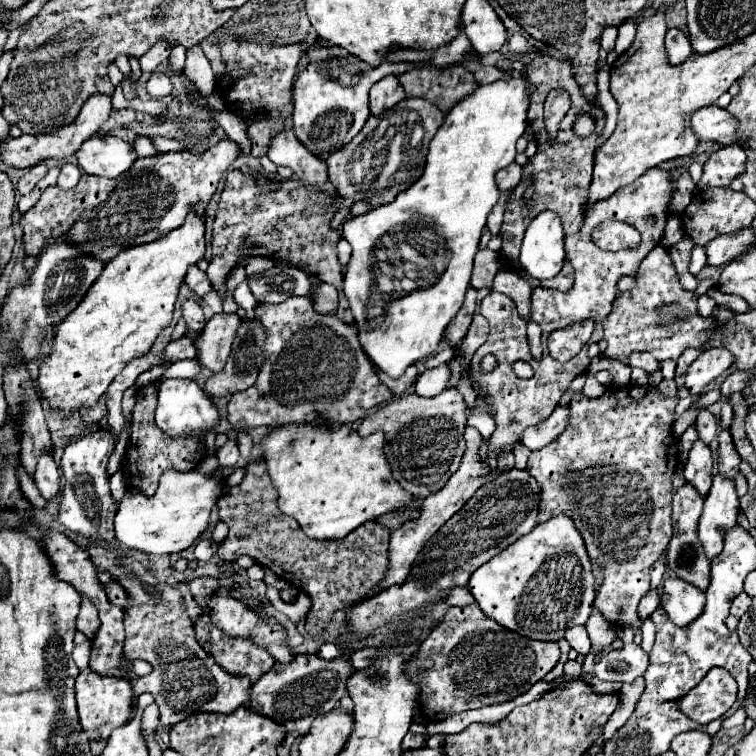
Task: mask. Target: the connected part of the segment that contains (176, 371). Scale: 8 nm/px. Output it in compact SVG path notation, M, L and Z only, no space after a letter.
M181 360L181 362L173 362L161 376L161 380L167 378L197 378L201 372L199 362L197 360Z

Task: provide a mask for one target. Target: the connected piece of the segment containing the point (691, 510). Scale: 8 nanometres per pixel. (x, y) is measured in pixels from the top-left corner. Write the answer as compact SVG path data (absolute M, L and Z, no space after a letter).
M685 484L683 488L677 490L675 498L673 498L673 538L669 542L667 548L667 566L683 580L691 582L693 586L705 590L709 586L709 566L711 560L705 556L703 546L697 538L697 524L699 524L699 516L703 512L703 500L699 498L697 490L691 488L691 484Z

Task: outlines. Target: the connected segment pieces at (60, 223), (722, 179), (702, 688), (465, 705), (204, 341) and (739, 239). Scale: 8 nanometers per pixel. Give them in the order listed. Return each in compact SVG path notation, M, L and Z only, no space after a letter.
M221 140L215 144L209 152L203 154L191 154L191 152L167 152L167 154L157 154L153 158L137 158L133 166L117 176L117 178L99 178L99 176L87 176L83 174L79 184L71 190L63 190L59 186L51 186L43 192L39 202L27 210L21 216L21 228L23 228L23 248L25 248L25 258L23 266L27 274L35 268L35 256L39 256L43 250L47 250L49 244L57 240L65 240L69 244L85 244L85 252L101 262L109 262L115 258L121 250L153 242L161 238L163 234L169 234L171 230L179 228L183 224L183 218L189 212L195 212L197 216L205 214L205 208L215 194L215 188L227 172L229 164L239 156L239 146L233 140Z
M739 144L723 146L705 162L703 176L697 182L697 188L705 190L713 186L729 186L737 176L745 172L745 162L747 162L745 150Z
M713 668L693 690L693 720L709 724L723 716L737 698L737 682L725 668Z
M477 604L449 608L413 658L413 680L421 686L421 714L427 722L439 722L457 712L513 700L543 680L559 656L557 642L523 638L487 618Z
M215 314L197 342L197 360L203 362L211 372L219 372L231 352L231 344L237 336L241 318L237 314Z
M751 228L739 230L731 236L719 236L705 246L707 266L723 266L731 260L739 258L751 244L755 242L755 234Z

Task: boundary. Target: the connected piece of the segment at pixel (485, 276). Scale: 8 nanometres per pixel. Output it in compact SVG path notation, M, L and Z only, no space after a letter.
M479 250L477 256L475 256L475 268L473 268L471 286L475 290L491 288L493 286L493 278L495 278L497 272L499 272L497 252L493 252L493 250Z

